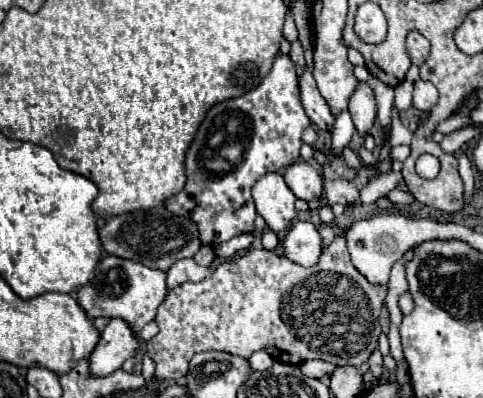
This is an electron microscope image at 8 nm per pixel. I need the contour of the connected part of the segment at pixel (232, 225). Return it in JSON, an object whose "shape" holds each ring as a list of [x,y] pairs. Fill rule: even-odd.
{"shape":[[[278,54],[270,74],[264,78],[264,82],[258,88],[246,92],[244,96],[214,104],[206,112],[206,118],[202,120],[186,152],[186,186],[182,188],[182,192],[170,196],[164,202],[166,210],[170,210],[172,214],[190,218],[198,226],[198,236],[200,236],[202,246],[216,246],[238,234],[252,232],[256,208],[254,208],[250,190],[254,182],[266,172],[278,172],[290,166],[292,162],[300,160],[302,132],[308,126],[310,126],[310,118],[306,116],[302,102],[298,98],[298,80],[296,80],[294,64],[290,56]]]}

